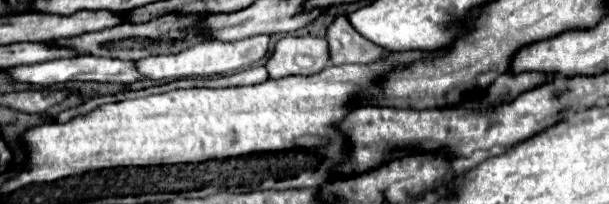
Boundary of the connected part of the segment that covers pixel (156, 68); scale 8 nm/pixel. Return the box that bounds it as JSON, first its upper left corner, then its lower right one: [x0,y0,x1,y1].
[136,34,270,80]

